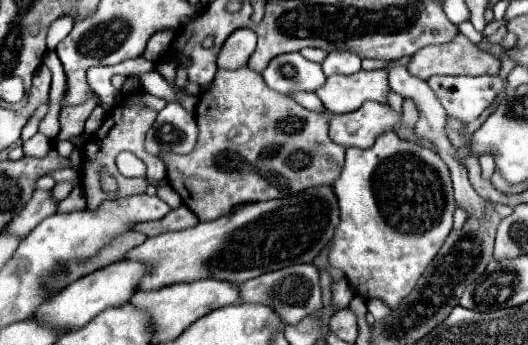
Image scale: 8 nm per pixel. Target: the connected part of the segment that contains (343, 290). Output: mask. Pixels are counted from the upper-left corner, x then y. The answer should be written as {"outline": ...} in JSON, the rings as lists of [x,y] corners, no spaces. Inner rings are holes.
{"outline":[[[340,279],[340,281],[336,281],[336,283],[332,285],[332,303],[334,303],[336,309],[348,307],[348,303],[352,301],[352,297],[354,297],[354,291],[352,291],[352,287],[348,285],[346,279]]]}

